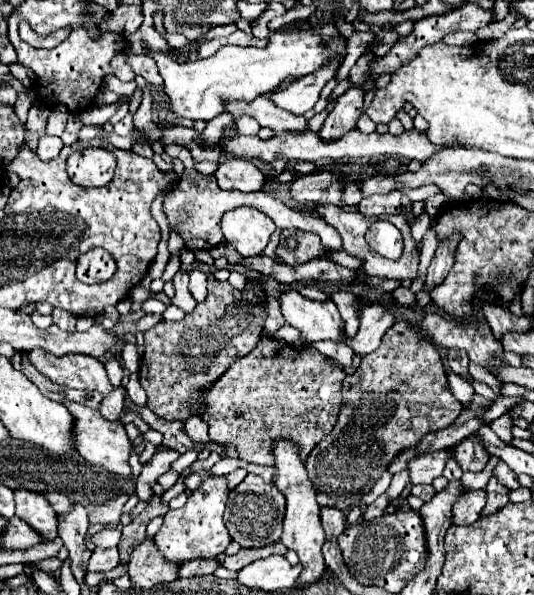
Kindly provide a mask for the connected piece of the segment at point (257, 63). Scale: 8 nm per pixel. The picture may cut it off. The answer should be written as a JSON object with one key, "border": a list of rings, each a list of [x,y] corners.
{"border":[[[277,30],[267,38],[265,48],[223,46],[217,54],[189,64],[177,64],[169,52],[153,52],[147,44],[141,46],[147,50],[149,58],[159,62],[159,74],[165,80],[165,94],[169,96],[169,104],[165,102],[159,108],[189,120],[205,122],[219,116],[231,100],[251,102],[261,94],[273,92],[285,82],[295,82],[307,74],[313,74],[331,60],[339,60],[339,64],[343,64],[347,54],[347,38],[323,36],[315,34],[313,30],[297,30],[291,34]]]}

